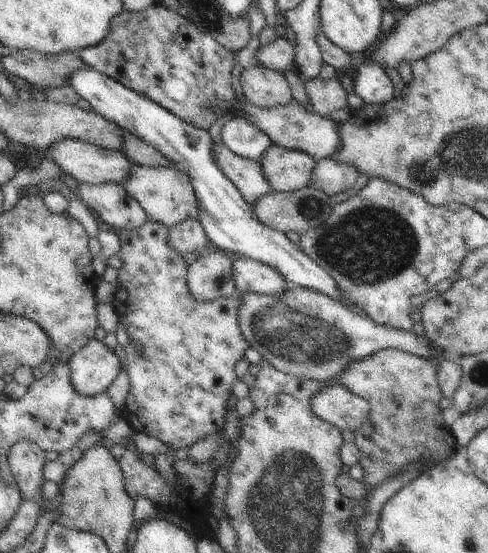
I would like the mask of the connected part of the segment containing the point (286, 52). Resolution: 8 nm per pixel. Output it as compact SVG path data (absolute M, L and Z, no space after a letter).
M283 36L274 43L261 45L254 58L262 67L283 73L294 66L295 55L295 48Z

